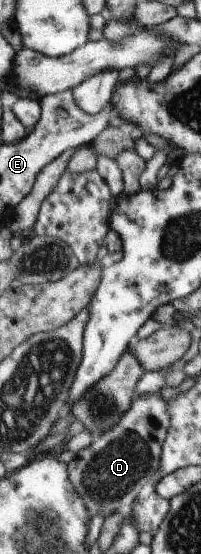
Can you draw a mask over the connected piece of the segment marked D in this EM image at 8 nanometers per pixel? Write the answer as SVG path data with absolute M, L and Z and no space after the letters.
M159 392L138 395L120 423L98 436L90 447L78 453L68 447L63 449L58 458L68 465L71 482L87 502L90 517L101 513L106 519L111 513L125 510L156 491L155 482L160 473L164 442L170 428L169 401Z

